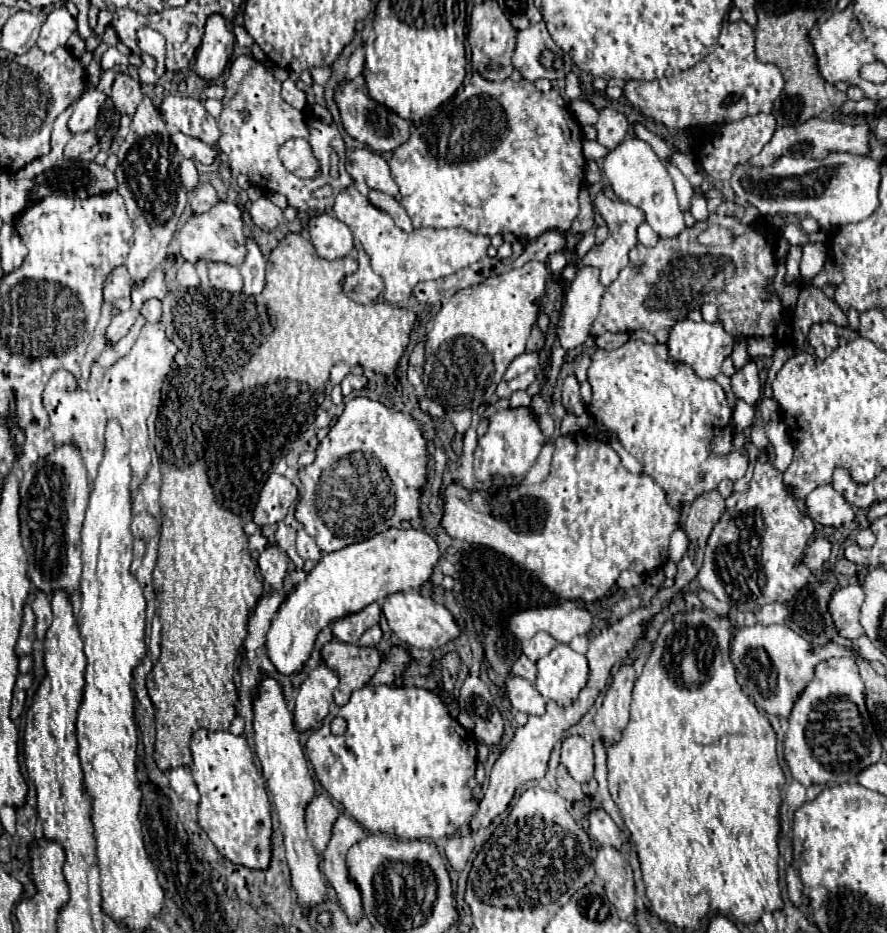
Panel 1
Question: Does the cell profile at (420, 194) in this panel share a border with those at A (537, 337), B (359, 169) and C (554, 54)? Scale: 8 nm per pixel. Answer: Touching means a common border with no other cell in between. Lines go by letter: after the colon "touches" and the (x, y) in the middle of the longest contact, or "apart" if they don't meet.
A: apart
B: touches (392, 175)
C: touches (527, 80)

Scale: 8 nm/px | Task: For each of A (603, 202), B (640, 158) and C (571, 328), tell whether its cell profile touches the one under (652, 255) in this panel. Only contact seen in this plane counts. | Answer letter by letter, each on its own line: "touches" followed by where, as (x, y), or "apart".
A: touches (624, 267)
B: touches (673, 236)
C: touches (599, 306)

